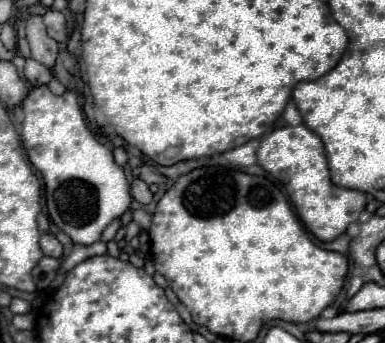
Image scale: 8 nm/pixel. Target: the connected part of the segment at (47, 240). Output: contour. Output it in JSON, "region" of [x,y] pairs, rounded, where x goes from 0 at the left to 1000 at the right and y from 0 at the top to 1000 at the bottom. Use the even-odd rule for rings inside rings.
{"region":[[[112,682],[106,688],[106,729],[112,729],[117,746],[138,746],[138,752],[164,746],[164,717],[138,682]]]}

